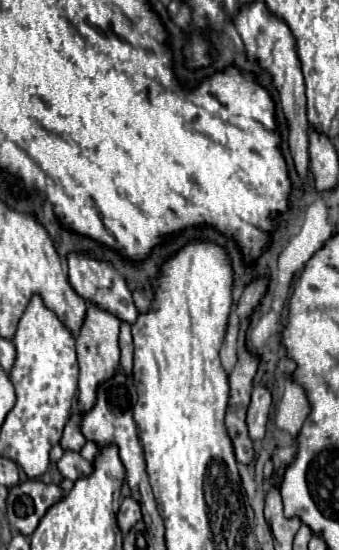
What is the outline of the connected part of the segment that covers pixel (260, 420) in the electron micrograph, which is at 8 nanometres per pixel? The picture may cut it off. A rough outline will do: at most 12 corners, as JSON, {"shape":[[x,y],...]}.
{"shape":[[254,387],[246,417],[250,437],[264,439],[272,393]]}

